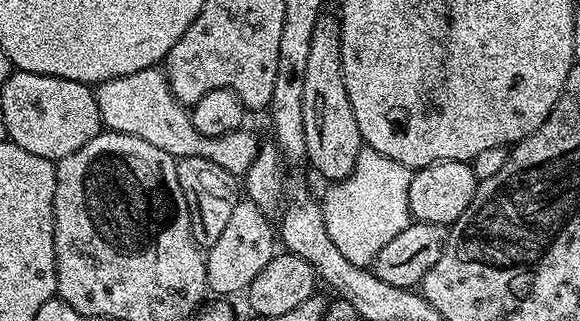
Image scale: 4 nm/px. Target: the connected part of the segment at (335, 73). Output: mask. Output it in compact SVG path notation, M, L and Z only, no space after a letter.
M321 16L316 22L314 36L310 40L310 57L306 60L306 96L304 97L304 127L306 128L307 165L312 165L329 183L341 182L354 168L362 149L358 132L358 120L354 120L354 108L350 108L350 96L346 96L346 84L342 76L342 44L340 23L335 17Z

